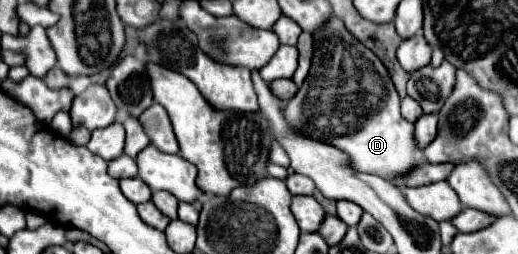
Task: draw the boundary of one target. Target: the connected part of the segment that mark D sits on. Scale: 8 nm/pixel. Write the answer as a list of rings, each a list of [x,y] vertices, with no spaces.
[[[331,17],[321,27],[313,31],[313,61],[307,79],[299,87],[293,99],[289,99],[283,107],[283,117],[287,123],[309,139],[331,143],[339,151],[347,153],[351,159],[349,165],[353,171],[375,173],[379,177],[391,179],[407,173],[417,165],[417,145],[413,139],[413,123],[407,123],[399,113],[399,95],[391,83],[391,77],[385,65],[377,59],[371,49],[367,49],[361,41],[357,41],[343,25],[341,19]]]

